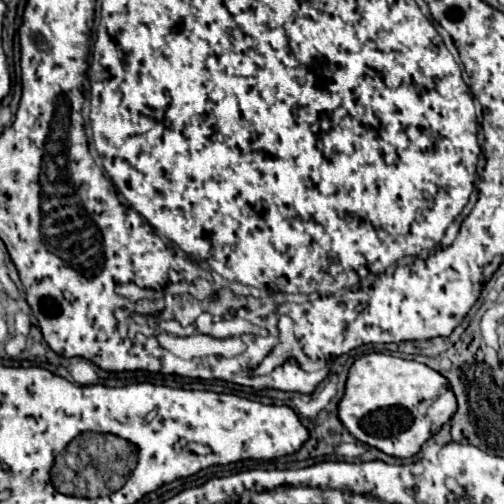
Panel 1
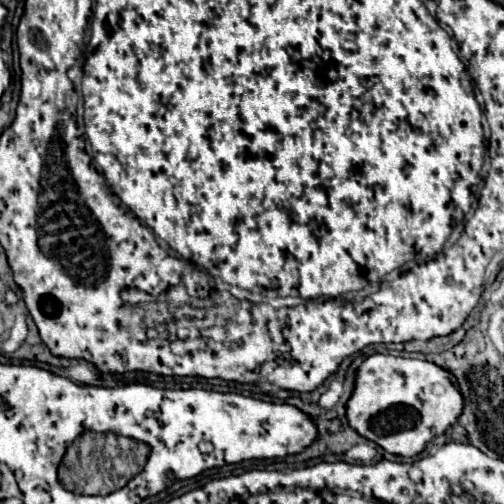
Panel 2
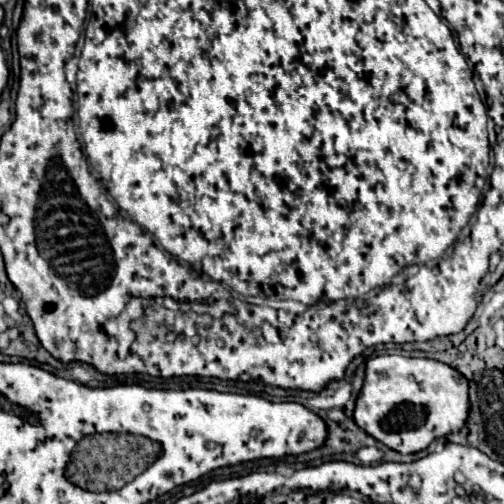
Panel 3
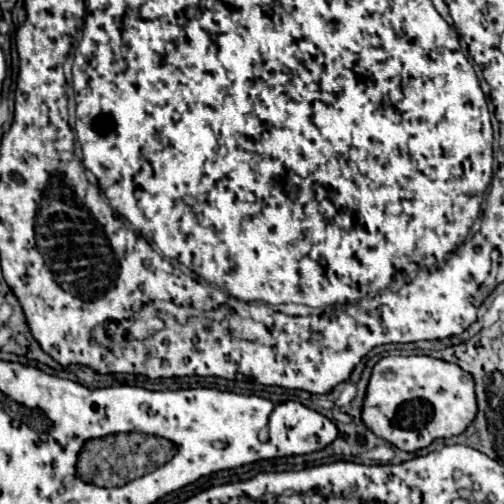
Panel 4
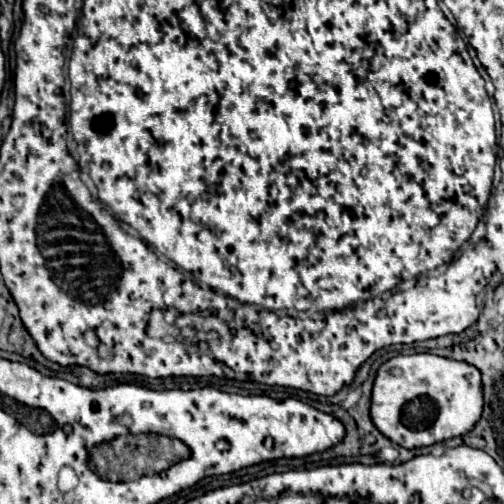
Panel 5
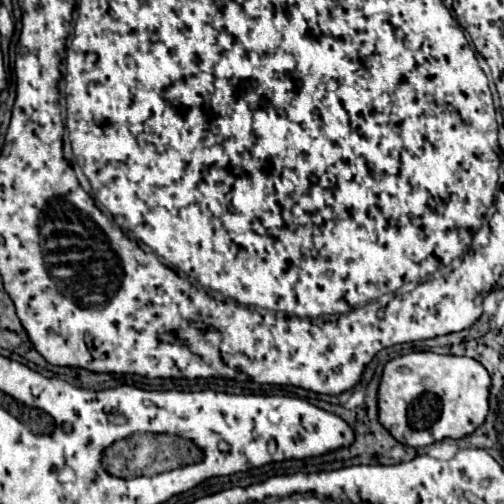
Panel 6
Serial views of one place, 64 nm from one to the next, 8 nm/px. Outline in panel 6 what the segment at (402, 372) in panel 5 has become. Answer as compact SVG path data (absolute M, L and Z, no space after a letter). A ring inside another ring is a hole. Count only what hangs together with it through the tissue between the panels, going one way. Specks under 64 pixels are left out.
M412 352L384 366L378 390L378 418L384 428L408 446L428 446L444 438L464 438L484 424L488 414L490 374L468 356Z

